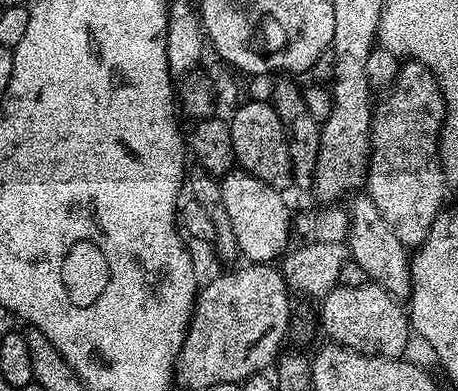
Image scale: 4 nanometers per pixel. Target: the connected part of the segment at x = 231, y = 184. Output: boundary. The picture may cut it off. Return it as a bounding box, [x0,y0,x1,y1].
[221,169,292,264]

